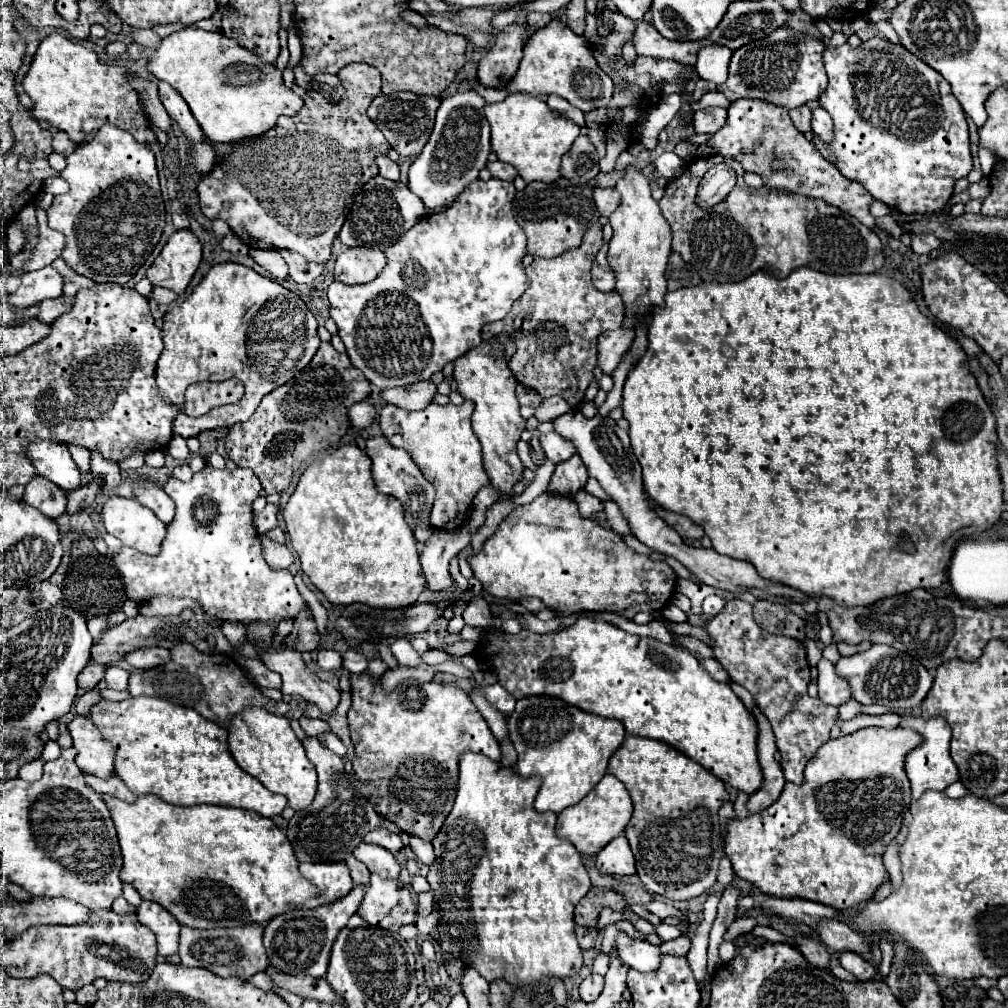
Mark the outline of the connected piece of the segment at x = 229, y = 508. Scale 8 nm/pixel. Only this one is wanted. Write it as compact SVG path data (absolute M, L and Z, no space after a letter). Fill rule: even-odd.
M204 466L192 476L190 482L170 478L164 486L164 492L176 502L176 516L166 530L162 550L156 556L148 556L134 548L122 546L118 552L108 554L116 570L122 574L126 598L134 600L138 606L156 596L194 598L202 604L208 616L224 622L238 622L246 628L252 624L268 624L278 628L282 620L296 620L296 616L306 610L308 604L298 592L290 570L274 570L266 564L260 550L258 532L252 524L252 502L260 490L260 480L250 468L236 468L230 472Z

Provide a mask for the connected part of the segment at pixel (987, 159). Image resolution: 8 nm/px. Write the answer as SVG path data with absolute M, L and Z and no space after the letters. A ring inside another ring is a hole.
M979 145L978 157L982 172L984 172L984 174L988 174L988 172L990 172L990 168L994 168L994 164L997 162L994 154L992 154L990 150L986 150Z

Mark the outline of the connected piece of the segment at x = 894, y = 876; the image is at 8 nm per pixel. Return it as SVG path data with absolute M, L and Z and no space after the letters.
M890 842L890 844L888 844L888 848L886 848L886 852L884 852L884 866L886 866L888 874L890 874L892 888L896 888L896 886L900 884L900 880L902 880L898 852L900 852L900 848L898 848L898 844L896 844L896 842Z

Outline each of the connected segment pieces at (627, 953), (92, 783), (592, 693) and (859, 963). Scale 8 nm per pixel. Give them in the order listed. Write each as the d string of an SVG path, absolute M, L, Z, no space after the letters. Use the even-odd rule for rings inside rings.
M618 930L614 948L622 964L626 964L628 968L640 970L640 972L650 972L658 968L658 960L662 956L658 946L652 946L646 940L634 940L624 930Z
M84 774L86 778L86 784L98 792L98 794L110 794L110 796L116 796L116 798L122 798L126 802L130 800L136 800L136 796L126 788L126 784L116 776L112 774L110 778L98 778L98 776L90 776L90 774Z
M578 618L572 626L548 634L534 634L528 628L522 628L518 634L488 630L486 636L478 642L474 656L484 664L488 662L488 666L498 674L498 684L504 686L516 700L526 696L552 696L566 700L582 712L622 722L626 732L632 736L672 744L684 756L692 758L736 790L750 794L760 788L762 772L756 756L758 726L754 716L744 708L732 688L712 680L700 666L698 658L694 658L686 648L668 646L648 636L634 636L610 622L594 618Z
M842 952L840 954L840 964L848 972L852 972L860 982L868 982L876 976L876 968L864 956L860 956L856 952Z

